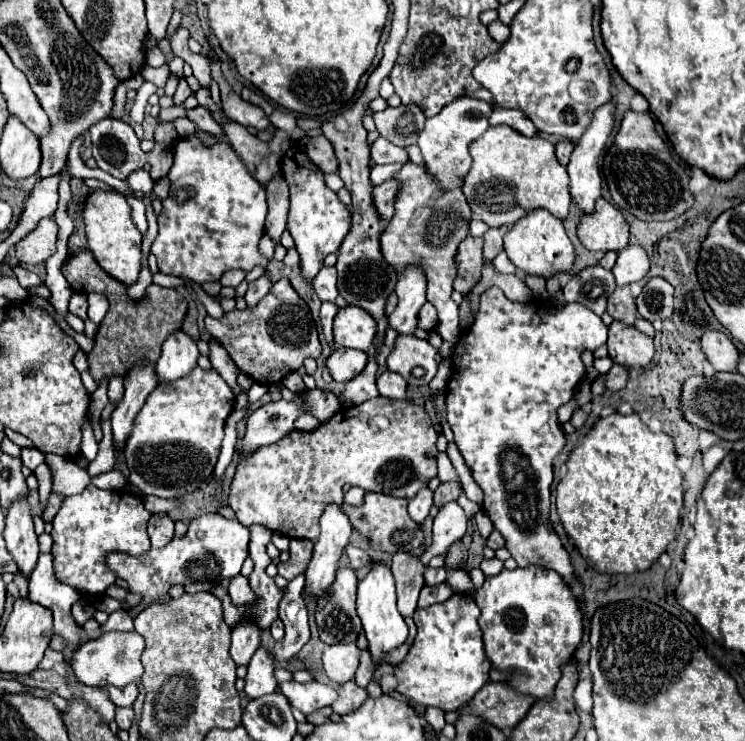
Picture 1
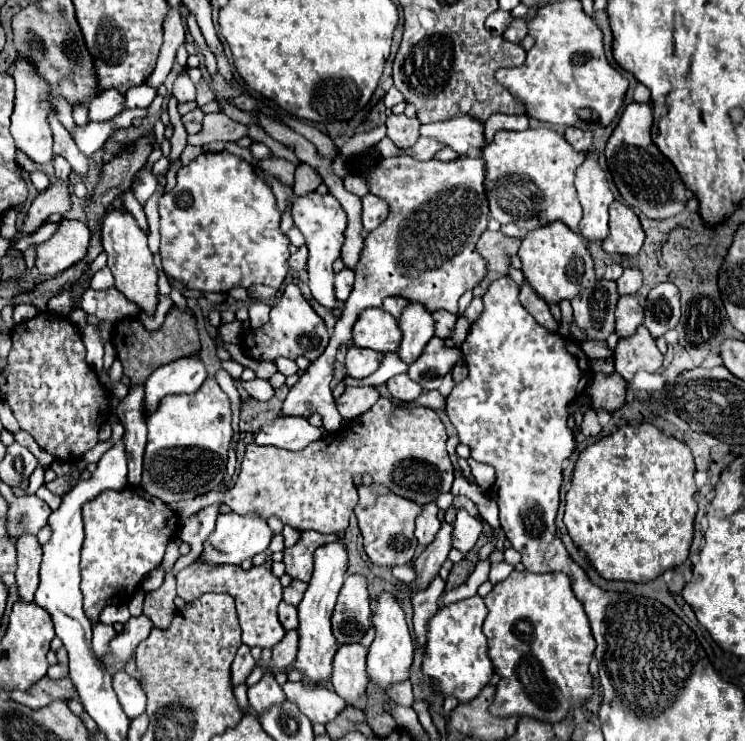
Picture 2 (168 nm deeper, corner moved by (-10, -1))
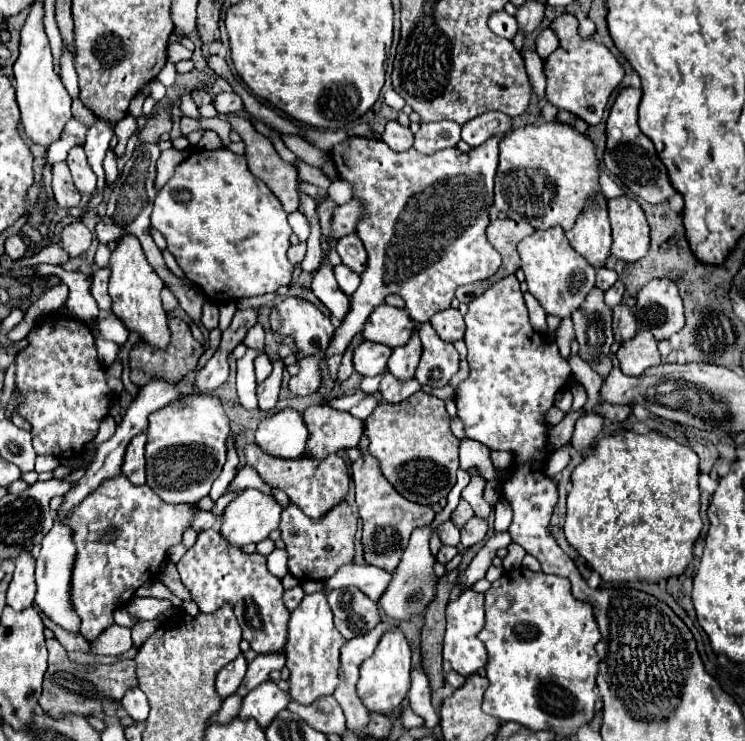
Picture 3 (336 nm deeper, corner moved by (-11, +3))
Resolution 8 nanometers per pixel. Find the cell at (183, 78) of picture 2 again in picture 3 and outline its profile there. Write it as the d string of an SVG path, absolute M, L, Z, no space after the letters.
M183 93L183 95L181 95L181 111L183 111L183 115L187 115L187 117L191 117L191 119L201 119L199 109L197 109L197 105L193 103L191 93Z

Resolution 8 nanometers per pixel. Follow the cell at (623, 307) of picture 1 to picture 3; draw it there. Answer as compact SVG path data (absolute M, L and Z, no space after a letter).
M617 305L613 309L613 335L615 335L615 341L617 343L629 341L631 337L635 337L635 333L637 333L637 321L631 315L629 307Z

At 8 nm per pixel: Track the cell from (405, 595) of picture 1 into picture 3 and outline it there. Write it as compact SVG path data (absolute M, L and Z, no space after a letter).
M445 521L443 525L439 525L437 533L445 545L457 545L459 543L459 529L453 525L453 521Z

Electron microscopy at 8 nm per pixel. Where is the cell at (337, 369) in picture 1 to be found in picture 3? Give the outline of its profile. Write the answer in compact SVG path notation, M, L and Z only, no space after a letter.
M363 341L357 347L357 357L353 355L353 365L357 361L357 373L361 373L363 377L375 377L385 373L387 369L387 361L391 357L391 349L379 343L371 343L371 341Z

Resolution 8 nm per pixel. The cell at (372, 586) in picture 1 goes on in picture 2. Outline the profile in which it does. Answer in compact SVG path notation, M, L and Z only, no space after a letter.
M388 591L380 593L376 599L372 623L376 629L376 639L372 641L368 649L368 677L380 687L388 687L392 683L408 679L408 671L412 665L412 655L414 655L414 645L412 645L412 635L406 623L406 615L396 601L396 597Z

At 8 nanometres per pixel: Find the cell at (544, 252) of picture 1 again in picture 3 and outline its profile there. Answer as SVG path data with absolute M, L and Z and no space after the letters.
M561 227L535 231L525 237L519 243L519 255L529 293L541 303L547 315L561 319L571 317L571 313L581 307L587 293L595 287L595 269L579 253L575 253Z

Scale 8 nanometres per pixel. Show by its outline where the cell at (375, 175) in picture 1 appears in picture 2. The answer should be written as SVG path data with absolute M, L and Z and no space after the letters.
M346 175L346 177L344 177L344 187L346 187L350 193L358 195L358 197L368 195L368 183L364 181L362 175Z

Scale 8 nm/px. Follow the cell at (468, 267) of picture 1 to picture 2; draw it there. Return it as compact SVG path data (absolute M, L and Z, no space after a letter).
M484 231L482 237L478 239L476 247L478 247L478 253L480 253L480 255L486 259L486 263L488 263L488 273L486 273L486 277L480 281L480 285L476 285L476 287L472 289L474 295L482 297L492 281L496 281L496 279L500 279L500 277L506 275L508 265L510 265L508 257L518 251L520 241L518 241L518 239L510 239L510 237L506 237L504 233L500 233L500 231Z

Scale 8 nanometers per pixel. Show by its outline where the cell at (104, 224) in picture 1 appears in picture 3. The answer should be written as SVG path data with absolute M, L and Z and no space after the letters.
M125 235L123 239L117 241L117 249L113 249L111 253L109 267L111 267L109 297L113 301L111 305L113 315L117 315L129 331L139 333L147 345L155 349L165 349L171 341L169 325L167 325L167 311L163 309L161 295L159 295L165 285L147 263L143 249L139 241L135 241L133 235Z

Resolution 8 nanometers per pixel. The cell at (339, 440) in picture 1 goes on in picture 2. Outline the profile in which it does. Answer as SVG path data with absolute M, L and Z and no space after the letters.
M382 397L376 401L376 405L370 411L348 421L342 427L342 431L328 433L326 437L310 443L306 449L288 451L270 445L256 445L256 443L248 445L234 487L230 487L228 491L214 491L202 497L194 497L194 501L178 501L176 505L168 505L168 507L180 517L190 517L208 505L226 503L234 513L242 513L242 515L254 513L262 519L278 517L284 525L290 525L298 531L318 531L324 535L344 533L359 498L356 485L352 481L354 475L370 475L376 485L384 485L392 493L416 501L418 505L426 505L434 501L440 491L450 491L454 481L454 467L446 451L446 439L448 439L446 429L440 417L436 415L436 411L428 407L406 409L394 403L392 399Z

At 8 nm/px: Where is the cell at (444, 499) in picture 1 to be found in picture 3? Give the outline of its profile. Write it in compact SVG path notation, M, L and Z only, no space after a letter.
M461 499L459 505L457 505L457 509L455 509L455 513L451 515L451 521L461 529L471 517L473 517L473 509L471 509L471 505L469 505L465 499Z

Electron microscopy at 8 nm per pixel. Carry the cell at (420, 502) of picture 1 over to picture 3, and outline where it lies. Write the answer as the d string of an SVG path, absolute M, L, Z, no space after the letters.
M429 527L415 529L411 533L409 545L407 545L407 549L405 549L405 553L403 553L403 557L401 557L401 561L393 573L391 585L385 589L383 597L379 599L381 609L391 619L411 621L413 617L421 615L427 609L427 605L435 599L435 585L437 585L439 577L435 575L433 565L435 565L435 557L429 551Z

